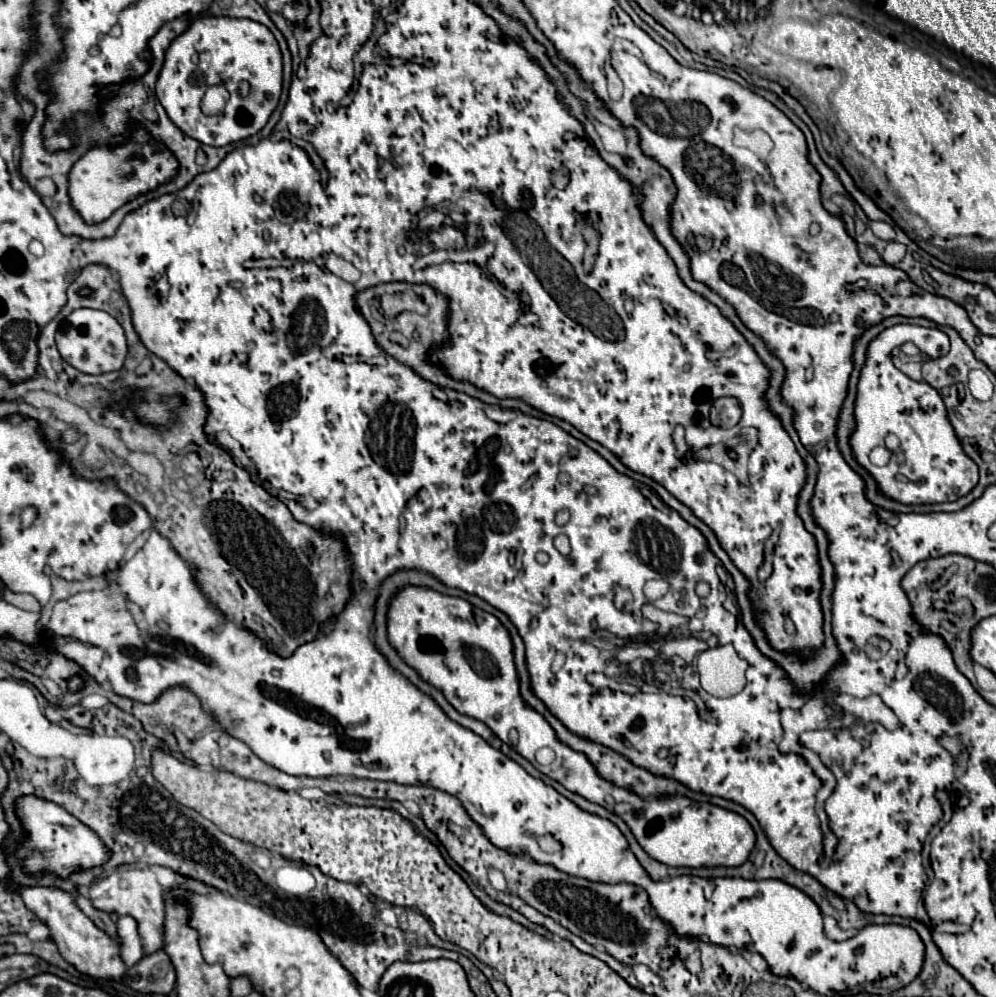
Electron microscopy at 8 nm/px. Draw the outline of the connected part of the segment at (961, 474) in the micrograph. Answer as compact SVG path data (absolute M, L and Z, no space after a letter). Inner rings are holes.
M897 324L879 334L869 344L867 360L859 378L855 400L855 436L865 436L865 468L873 478L877 478L879 488L889 498L903 504L953 502L977 486L979 470L977 464L963 452L937 390L925 382L911 380L891 362L891 350L905 342L915 342L917 348L931 358L939 358L949 352L949 338L941 330ZM889 432L899 436L901 444L899 450L891 454L889 464L879 468L869 462L869 452L875 446L881 446Z

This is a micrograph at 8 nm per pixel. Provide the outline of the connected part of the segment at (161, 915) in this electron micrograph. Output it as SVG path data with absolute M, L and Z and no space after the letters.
M131 870L113 874L107 880L95 882L89 886L89 898L93 906L101 912L115 912L119 916L131 916L137 920L139 938L143 942L145 954L153 954L157 950L163 950L163 930L165 930L165 900L163 900L163 888L157 882L155 874L149 870Z

